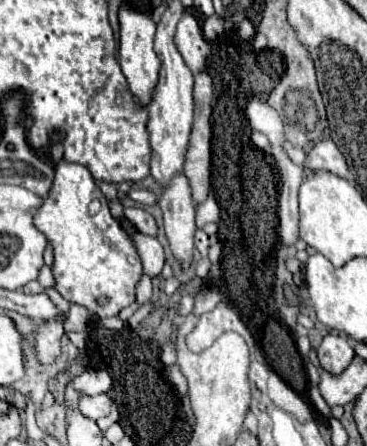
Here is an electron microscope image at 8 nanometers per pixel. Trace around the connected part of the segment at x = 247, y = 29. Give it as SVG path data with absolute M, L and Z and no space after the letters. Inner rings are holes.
M244 19L244 21L240 21L240 23L238 23L236 33L238 33L238 37L240 37L242 41L250 41L250 39L254 37L256 29L254 29L254 25L252 25L248 19Z

